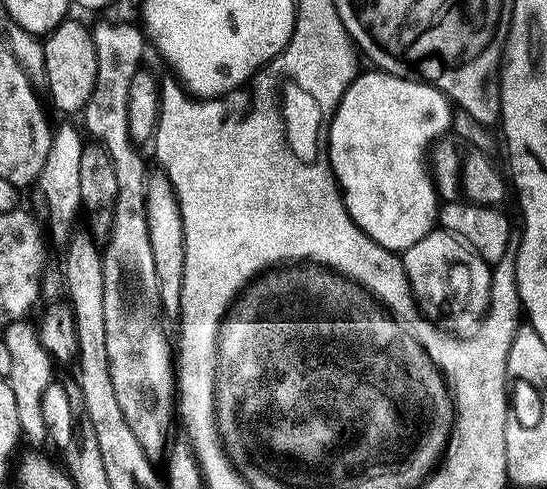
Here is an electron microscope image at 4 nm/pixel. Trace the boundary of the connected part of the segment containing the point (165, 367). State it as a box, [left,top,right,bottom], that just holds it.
[83,24,178,462]

